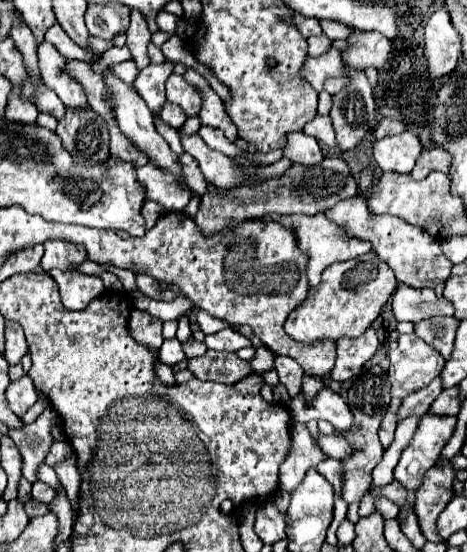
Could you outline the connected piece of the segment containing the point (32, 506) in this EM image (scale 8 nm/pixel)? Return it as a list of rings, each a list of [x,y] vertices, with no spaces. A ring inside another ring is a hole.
[[[31,499],[27,503],[25,503],[24,509],[30,518],[45,515],[49,511],[46,504],[37,502],[34,499]]]

